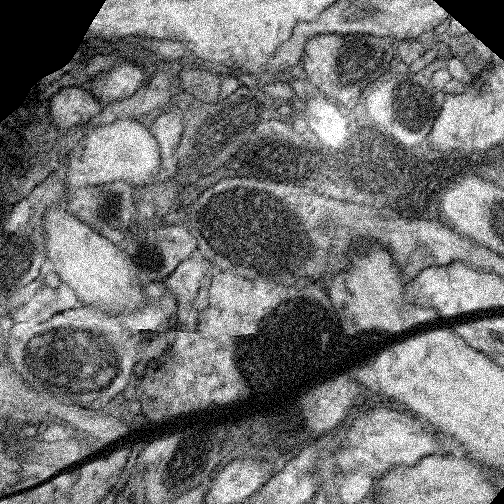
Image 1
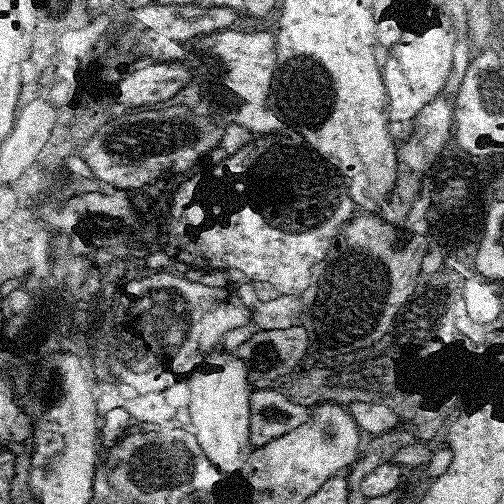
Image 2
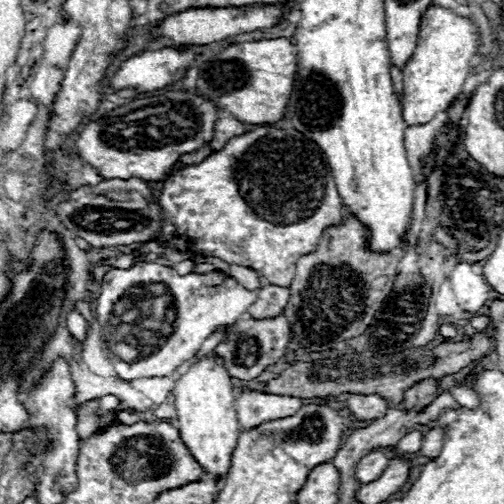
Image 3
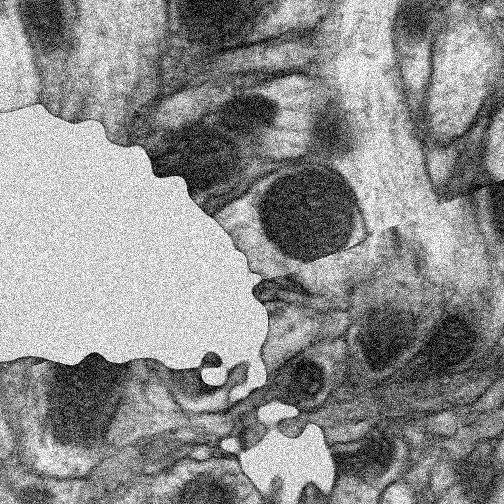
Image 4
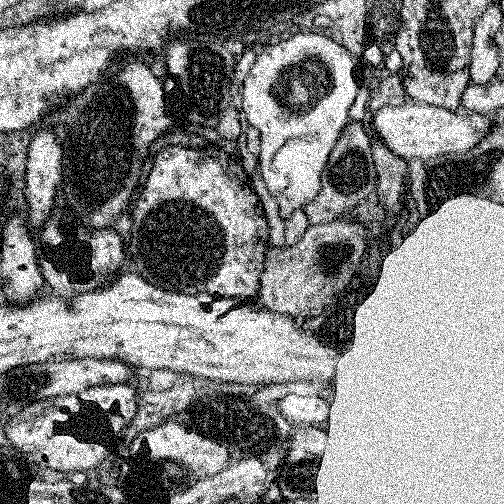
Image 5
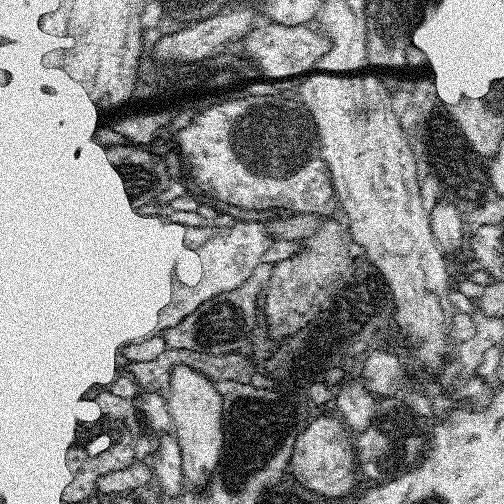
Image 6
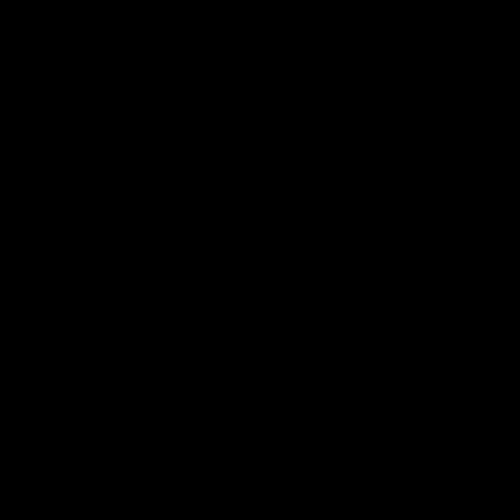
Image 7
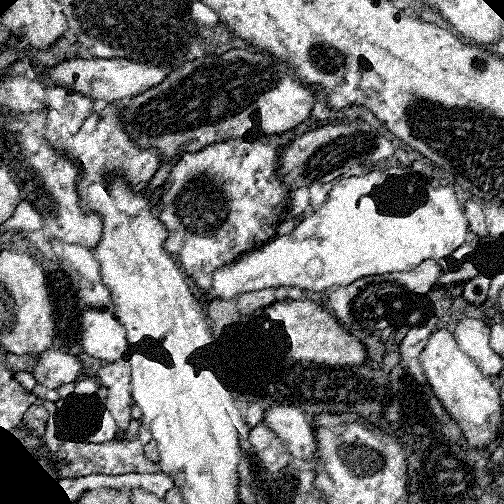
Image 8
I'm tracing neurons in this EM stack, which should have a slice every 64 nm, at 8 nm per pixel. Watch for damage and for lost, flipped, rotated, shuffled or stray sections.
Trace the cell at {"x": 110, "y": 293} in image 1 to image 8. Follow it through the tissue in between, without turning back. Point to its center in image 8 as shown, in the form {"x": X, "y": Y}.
{"x": 453, "y": 378}

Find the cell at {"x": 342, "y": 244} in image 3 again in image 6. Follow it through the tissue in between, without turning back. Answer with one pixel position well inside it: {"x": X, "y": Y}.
{"x": 299, "y": 288}

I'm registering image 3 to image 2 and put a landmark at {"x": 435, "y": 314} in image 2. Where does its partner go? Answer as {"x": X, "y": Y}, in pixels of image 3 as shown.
{"x": 422, "y": 305}

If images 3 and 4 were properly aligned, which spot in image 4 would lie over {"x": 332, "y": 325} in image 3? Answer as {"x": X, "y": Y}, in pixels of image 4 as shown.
{"x": 393, "y": 345}

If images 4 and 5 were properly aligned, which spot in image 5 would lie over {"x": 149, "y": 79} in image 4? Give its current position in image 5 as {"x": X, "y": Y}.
{"x": 13, "y": 118}

